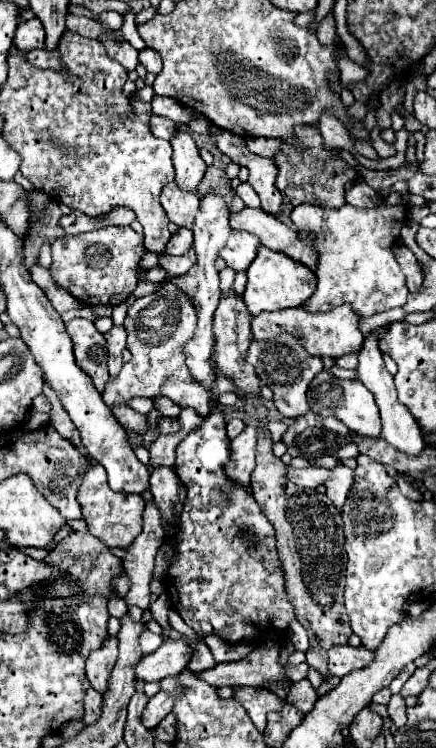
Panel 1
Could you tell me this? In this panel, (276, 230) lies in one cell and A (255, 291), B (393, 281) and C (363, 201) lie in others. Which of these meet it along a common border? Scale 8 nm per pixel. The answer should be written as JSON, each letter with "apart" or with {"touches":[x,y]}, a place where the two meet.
{"A":{"touches":[289,257]},"B":{"touches":[317,257]},"C":"apart"}

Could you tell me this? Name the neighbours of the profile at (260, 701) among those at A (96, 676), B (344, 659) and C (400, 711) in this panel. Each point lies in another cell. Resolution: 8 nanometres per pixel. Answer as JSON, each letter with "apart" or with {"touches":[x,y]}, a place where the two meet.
{"A":"apart","B":"apart","C":"apart"}

